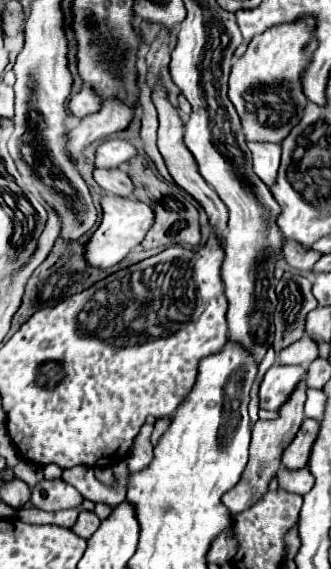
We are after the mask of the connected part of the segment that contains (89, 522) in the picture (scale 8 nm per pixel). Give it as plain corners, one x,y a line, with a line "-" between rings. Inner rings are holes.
81,510
75,526
73,526
73,532
77,532
79,536
83,538
91,538
91,534
99,528
99,518
95,512
87,512
87,510

